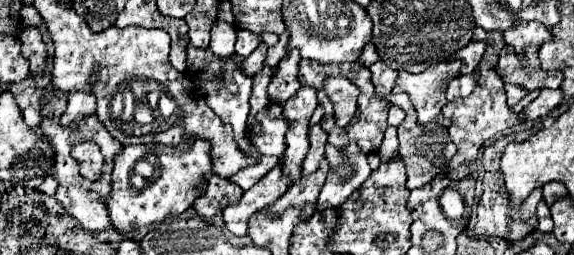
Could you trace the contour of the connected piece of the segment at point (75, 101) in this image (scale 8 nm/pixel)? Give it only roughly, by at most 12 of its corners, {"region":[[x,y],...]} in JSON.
{"region":[[86,93],[68,95],[60,125],[96,113],[96,99]]}

